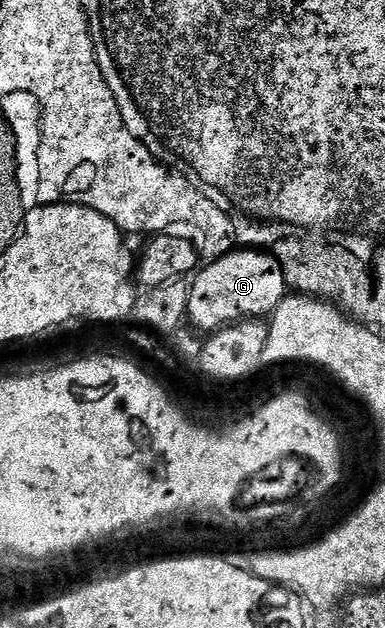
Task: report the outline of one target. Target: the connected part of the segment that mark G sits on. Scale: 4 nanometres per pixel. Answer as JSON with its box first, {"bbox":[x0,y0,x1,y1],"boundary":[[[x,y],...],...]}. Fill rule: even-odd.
{"bbox":[187,248,286,334],"boundary":[[[236,248],[233,254],[226,253],[213,257],[213,262],[208,267],[205,265],[190,282],[187,321],[193,329],[204,334],[220,330],[242,318],[271,315],[286,296],[284,273],[280,262],[271,253],[255,248]]]}

